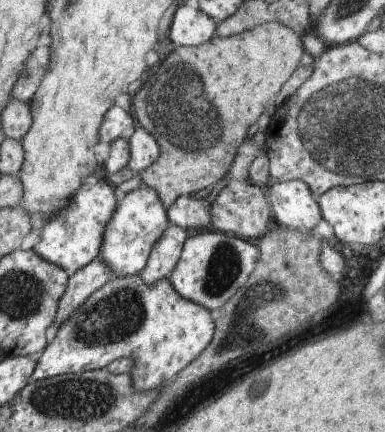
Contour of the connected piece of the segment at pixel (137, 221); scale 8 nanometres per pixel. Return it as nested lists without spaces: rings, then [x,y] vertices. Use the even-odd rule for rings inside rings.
[[[144,186],[133,189],[117,202],[110,221],[104,225],[102,245],[100,245],[100,253],[97,257],[100,257],[110,267],[113,277],[139,274],[146,265],[152,245],[160,239],[160,235],[168,226],[166,208],[162,207],[154,189]]]

